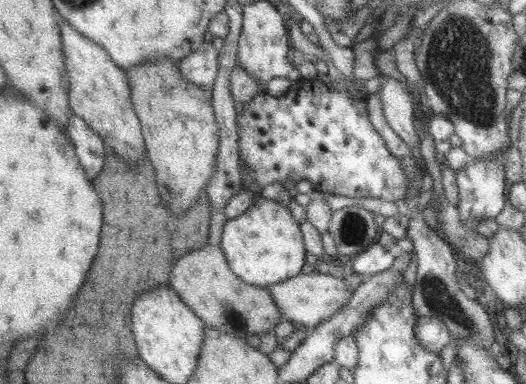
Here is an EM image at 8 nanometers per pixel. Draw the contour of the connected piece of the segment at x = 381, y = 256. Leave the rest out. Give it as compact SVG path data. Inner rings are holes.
M376 240L366 249L355 254L351 267L360 277L370 277L389 269L394 257Z

